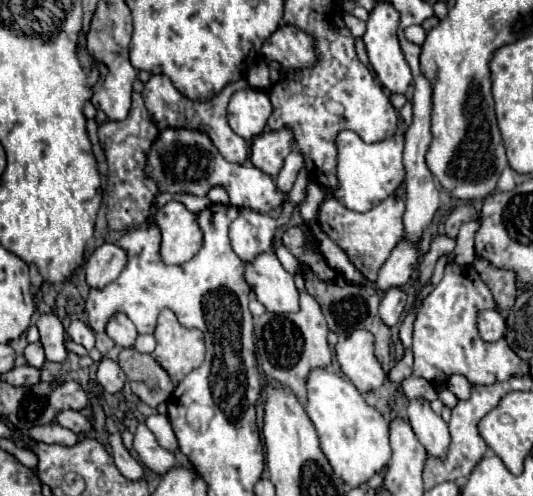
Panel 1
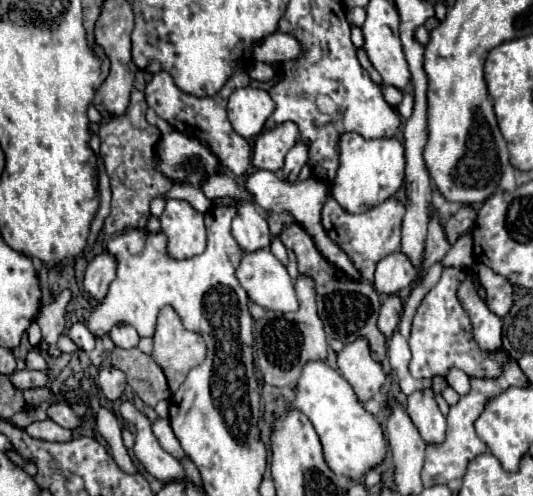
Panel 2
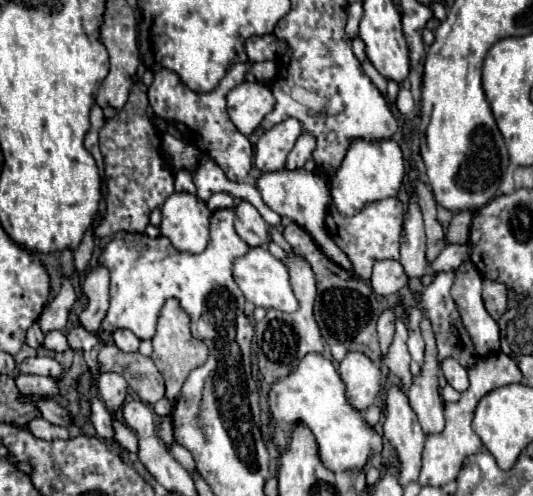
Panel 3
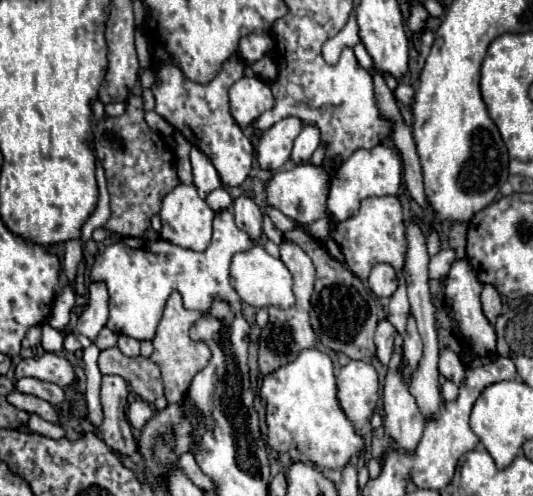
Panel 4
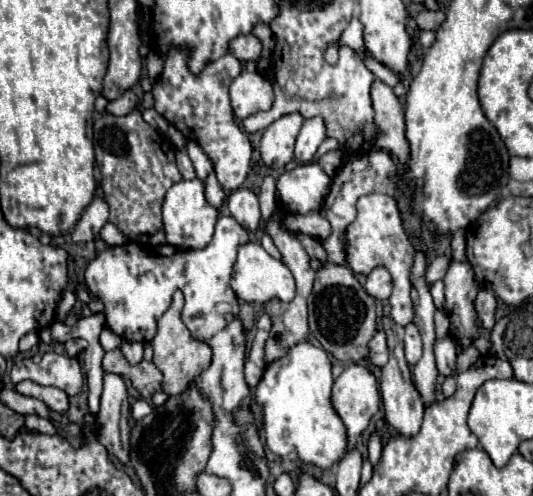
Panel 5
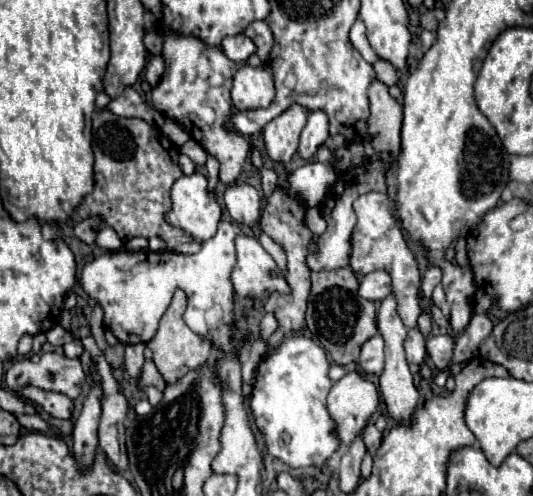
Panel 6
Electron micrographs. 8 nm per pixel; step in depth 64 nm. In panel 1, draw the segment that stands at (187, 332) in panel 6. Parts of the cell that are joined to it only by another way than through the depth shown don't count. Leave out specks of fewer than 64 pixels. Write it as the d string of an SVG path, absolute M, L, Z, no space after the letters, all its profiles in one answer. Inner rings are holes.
M168 308L158 316L154 338L156 350L152 352L152 358L168 372L174 386L204 362L204 334L200 330L184 328Z

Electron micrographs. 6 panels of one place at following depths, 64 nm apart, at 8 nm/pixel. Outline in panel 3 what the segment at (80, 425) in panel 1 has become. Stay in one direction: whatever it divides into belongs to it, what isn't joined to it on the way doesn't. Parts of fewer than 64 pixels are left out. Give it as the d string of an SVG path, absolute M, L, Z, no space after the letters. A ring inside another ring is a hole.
M46 398L46 400L38 400L36 402L36 408L40 408L40 414L44 420L56 424L56 426L68 426L70 424L70 418L68 418L68 412L52 398Z

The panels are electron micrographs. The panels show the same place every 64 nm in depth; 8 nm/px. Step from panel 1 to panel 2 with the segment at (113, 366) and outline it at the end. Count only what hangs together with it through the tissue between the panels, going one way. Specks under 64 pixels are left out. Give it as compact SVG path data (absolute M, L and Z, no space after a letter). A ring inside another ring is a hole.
M102 366L100 368L100 378L98 378L98 386L104 392L106 400L118 400L124 394L126 388L126 376L114 368L114 366Z

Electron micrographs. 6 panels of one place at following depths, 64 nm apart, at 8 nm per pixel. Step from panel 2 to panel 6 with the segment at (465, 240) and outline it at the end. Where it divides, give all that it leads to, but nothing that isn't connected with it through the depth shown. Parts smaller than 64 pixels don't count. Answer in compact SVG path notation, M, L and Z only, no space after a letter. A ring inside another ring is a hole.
M430 266L428 270L426 270L426 274L422 276L422 286L420 286L420 290L422 290L422 296L424 298L430 298L432 296L432 290L436 288L436 284L442 280L442 270L438 268L438 266Z

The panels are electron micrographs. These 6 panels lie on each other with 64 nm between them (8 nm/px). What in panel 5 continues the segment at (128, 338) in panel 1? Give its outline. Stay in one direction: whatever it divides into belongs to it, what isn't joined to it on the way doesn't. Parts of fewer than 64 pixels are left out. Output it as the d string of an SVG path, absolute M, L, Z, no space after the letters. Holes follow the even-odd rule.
M122 342L120 350L124 352L124 358L130 364L140 364L142 362L142 354L144 354L144 346L140 342Z

